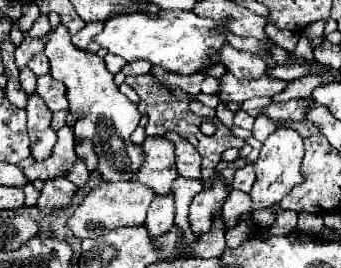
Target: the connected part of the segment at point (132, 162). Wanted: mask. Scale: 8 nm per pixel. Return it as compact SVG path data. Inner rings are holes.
M58 24L44 48L44 54L50 60L50 74L52 78L60 80L68 88L68 102L70 112L84 112L84 118L76 122L74 136L76 138L90 138L94 142L94 150L98 154L98 174L104 182L108 180L132 180L134 172L144 162L142 146L134 146L130 134L136 130L140 122L140 114L136 104L132 104L114 84L112 74L104 66L104 60L92 52L80 50L72 44L70 32L64 24Z

